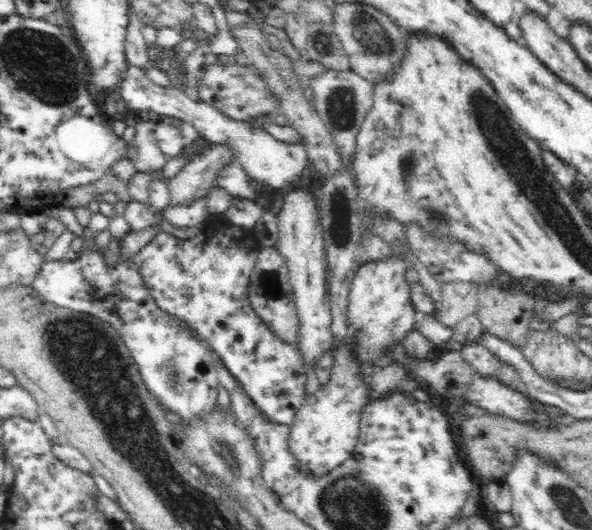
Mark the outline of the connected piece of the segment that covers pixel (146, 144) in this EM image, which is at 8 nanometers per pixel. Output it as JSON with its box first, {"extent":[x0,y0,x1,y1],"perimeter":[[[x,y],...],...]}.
{"extent":[127,118,169,173],"perimeter":[[[133,118],[131,123],[135,128],[135,135],[130,143],[131,154],[127,159],[135,165],[139,173],[151,173],[163,169],[169,158],[163,154],[155,140],[153,121]]]}

